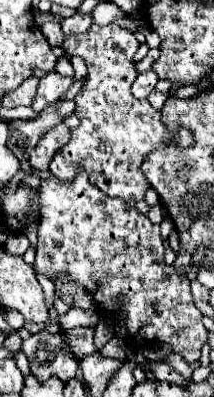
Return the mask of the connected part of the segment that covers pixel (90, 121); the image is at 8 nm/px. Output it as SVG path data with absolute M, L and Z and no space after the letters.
M94 24L86 34L68 34L64 40L64 50L70 56L80 56L86 66L88 66L88 80L82 88L82 92L74 98L76 100L76 116L80 120L80 126L72 130L72 140L54 156L50 170L54 176L62 178L62 180L72 180L78 172L88 172L90 182L94 182L94 186L98 186L104 194L108 196L118 196L124 198L128 204L136 204L138 200L144 198L146 190L150 188L150 184L146 182L140 164L146 158L146 154L150 154L150 150L156 150L156 146L162 146L162 142L168 136L166 126L162 126L160 120L160 110L152 108L152 104L148 100L136 100L130 92L130 86L134 82L134 78L138 76L136 66L134 66L134 54L138 50L140 42L136 40L136 36L124 28L120 28L118 24L108 24L108 26L100 26Z

